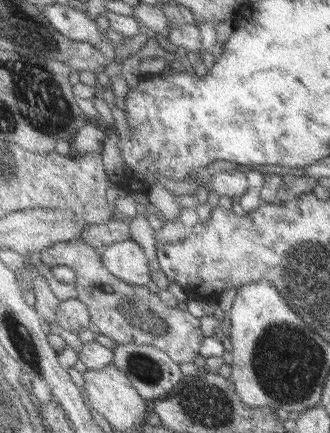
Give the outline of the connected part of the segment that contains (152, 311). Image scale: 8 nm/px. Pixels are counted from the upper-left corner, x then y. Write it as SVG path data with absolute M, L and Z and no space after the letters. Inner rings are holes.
M80 241L61 242L55 246L51 246L42 252L43 263L53 268L55 266L67 266L71 268L77 275L76 288L78 291L78 300L81 300L91 313L91 320L100 332L115 343L119 344L135 344L149 345L163 350L176 364L185 364L195 362L195 358L199 355L199 348L203 344L203 332L201 332L201 324L199 318L193 316L188 310L179 310L179 308L170 308L153 292L149 292L149 288L145 286L137 286L128 284L119 277L113 275L104 265L103 257L97 253L95 249Z

